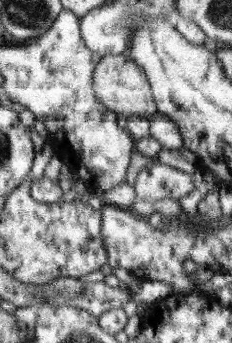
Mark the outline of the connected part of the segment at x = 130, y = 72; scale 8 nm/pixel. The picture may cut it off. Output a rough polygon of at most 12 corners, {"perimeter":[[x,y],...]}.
{"perimeter":[[127,53],[96,66],[96,97],[112,111],[159,112],[145,69]]}

